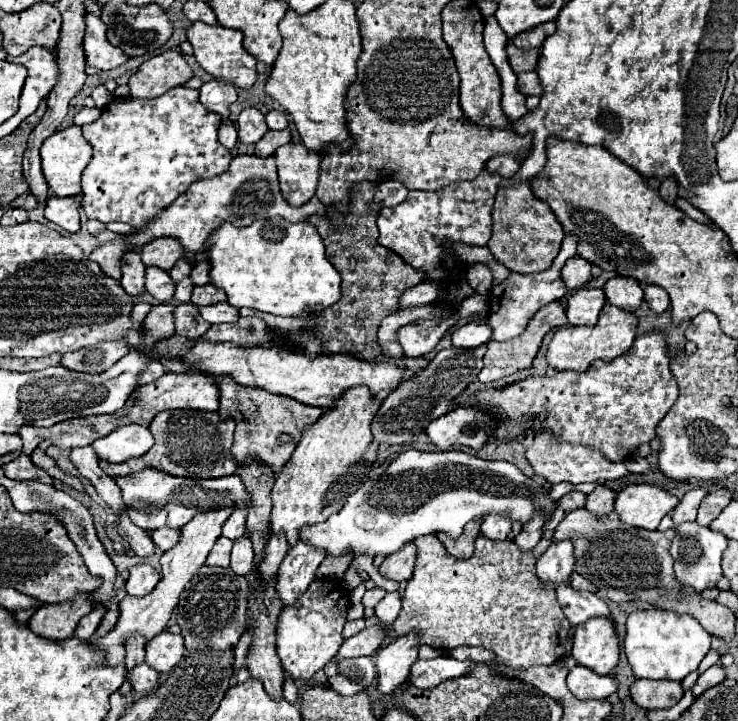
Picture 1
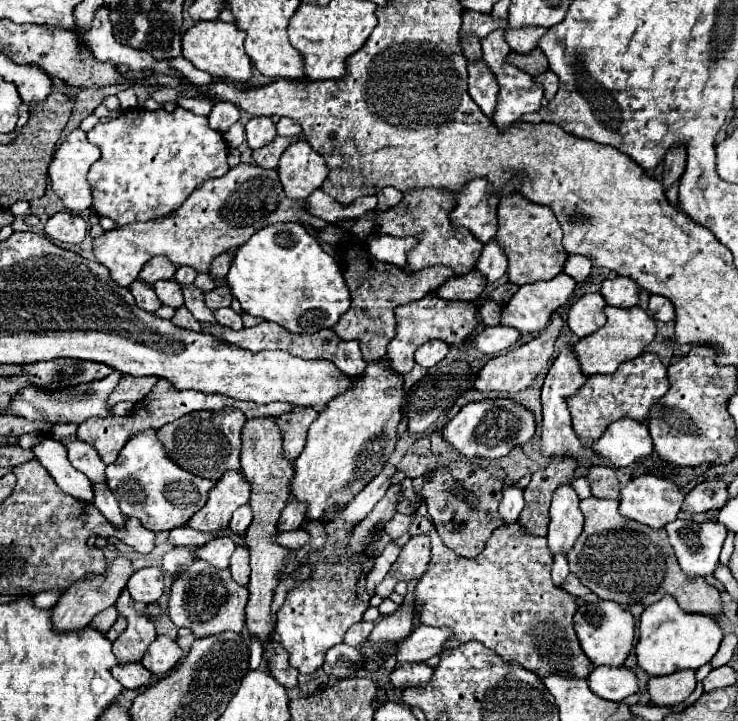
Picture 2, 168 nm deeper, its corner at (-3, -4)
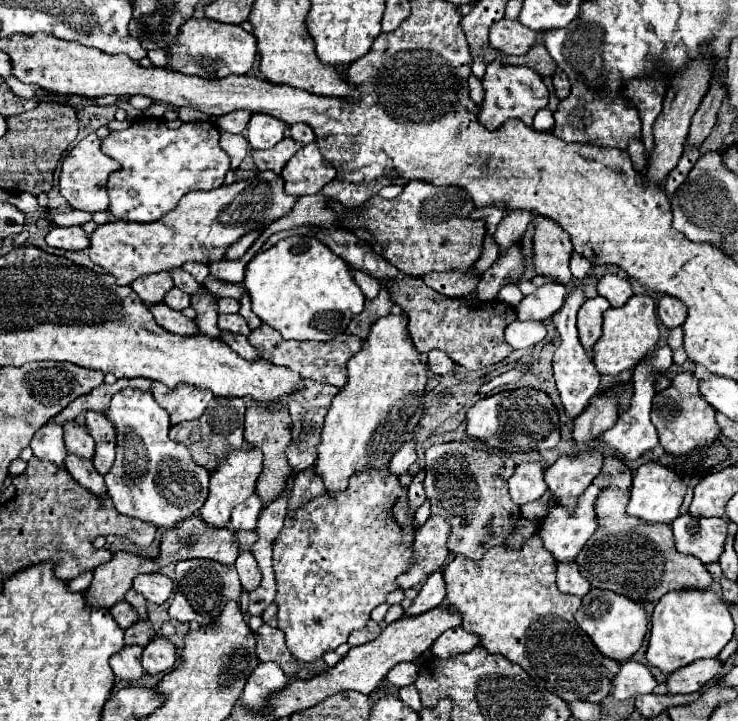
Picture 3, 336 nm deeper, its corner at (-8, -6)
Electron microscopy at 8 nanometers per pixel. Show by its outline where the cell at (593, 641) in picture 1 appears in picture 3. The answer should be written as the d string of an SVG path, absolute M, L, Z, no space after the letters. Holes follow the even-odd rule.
M591 588L585 594L581 608L575 612L575 620L591 636L601 654L619 662L627 662L643 646L649 624L641 604L629 600L627 596L617 596L615 592L601 592L599 588Z

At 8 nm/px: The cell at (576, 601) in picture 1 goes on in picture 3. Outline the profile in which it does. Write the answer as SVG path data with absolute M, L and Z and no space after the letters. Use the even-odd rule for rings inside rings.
M591 484L583 492L583 496L577 500L575 508L565 508L561 504L555 504L553 508L549 508L549 514L539 524L539 536L543 540L543 546L555 556L557 562L573 560L581 552L581 548L585 546L585 542L597 530L597 514L595 514L595 498L597 496L599 496L599 488Z

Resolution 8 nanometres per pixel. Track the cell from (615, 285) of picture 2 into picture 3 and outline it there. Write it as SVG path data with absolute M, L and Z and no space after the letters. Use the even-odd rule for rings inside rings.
M605 274L597 284L597 292L607 298L611 306L623 306L633 296L633 288L627 278L617 274Z

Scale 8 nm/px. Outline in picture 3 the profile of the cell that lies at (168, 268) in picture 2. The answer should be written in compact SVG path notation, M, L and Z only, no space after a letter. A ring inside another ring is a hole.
M155 272L155 274L147 274L137 278L131 288L139 294L139 298L145 304L159 304L163 302L165 294L173 288L173 280L169 278L169 272Z

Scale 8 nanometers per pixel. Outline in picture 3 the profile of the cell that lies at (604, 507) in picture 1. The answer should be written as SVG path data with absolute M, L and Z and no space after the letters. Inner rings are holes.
M611 456L611 458L605 458L605 464L603 464L603 470L601 474L593 480L595 486L599 488L607 488L607 486L617 486L621 490L631 490L631 480L633 480L633 474L629 470L629 466Z

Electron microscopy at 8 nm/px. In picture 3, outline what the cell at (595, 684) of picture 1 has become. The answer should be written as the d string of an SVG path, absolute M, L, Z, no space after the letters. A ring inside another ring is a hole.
M627 660L621 664L621 672L613 678L611 696L617 700L627 700L639 694L653 692L657 686L657 680L653 678L651 670L639 662Z

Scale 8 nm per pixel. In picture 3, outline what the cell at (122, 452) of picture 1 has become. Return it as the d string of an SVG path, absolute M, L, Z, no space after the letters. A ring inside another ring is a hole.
M123 388L113 396L113 402L103 414L117 432L117 458L113 468L105 474L107 492L115 508L121 514L165 528L197 514L207 500L209 472L195 464L185 444L169 438L169 414L153 400L153 394L137 388Z

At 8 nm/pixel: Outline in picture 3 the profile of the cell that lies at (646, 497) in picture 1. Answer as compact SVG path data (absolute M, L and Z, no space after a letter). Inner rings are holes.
M647 462L637 470L637 474L633 478L631 500L627 504L627 512L631 516L637 516L651 524L655 524L655 522L671 524L679 516L679 508L683 504L685 490L687 490L687 486L681 482L681 478L673 470L669 470L667 466L661 466L657 462Z

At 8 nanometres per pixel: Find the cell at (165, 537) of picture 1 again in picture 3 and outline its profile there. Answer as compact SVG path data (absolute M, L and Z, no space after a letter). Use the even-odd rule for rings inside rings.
M237 532L237 542L241 550L251 550L251 546L257 542L255 532Z

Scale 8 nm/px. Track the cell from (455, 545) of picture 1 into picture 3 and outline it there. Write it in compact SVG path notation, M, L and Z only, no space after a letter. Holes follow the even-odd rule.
M459 440L459 442L447 442L447 444L435 444L425 450L425 492L431 500L431 514L443 516L451 524L451 534L447 540L447 548L453 554L463 554L471 560L481 560L485 552L505 540L505 532L509 532L515 524L515 520L521 518L519 506L513 504L507 480L511 478L515 470L515 462L507 456L495 456L487 450L475 446L471 440Z

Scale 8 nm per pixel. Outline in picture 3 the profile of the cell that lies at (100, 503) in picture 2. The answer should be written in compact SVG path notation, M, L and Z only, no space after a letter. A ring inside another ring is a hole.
M67 452L65 468L69 470L69 474L71 474L81 486L85 486L87 490L91 490L93 494L97 494L97 496L105 496L105 494L107 494L103 476L95 472L91 460L85 460L85 458L79 458L79 456L73 456L71 452Z

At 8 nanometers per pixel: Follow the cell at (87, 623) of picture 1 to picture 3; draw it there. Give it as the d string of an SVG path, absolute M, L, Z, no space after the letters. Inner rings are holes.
M119 600L119 602L111 608L111 614L113 614L115 622L117 622L123 630L129 628L129 626L133 626L135 622L139 622L137 612L133 612L133 608L131 608L131 604L129 604L127 600Z

